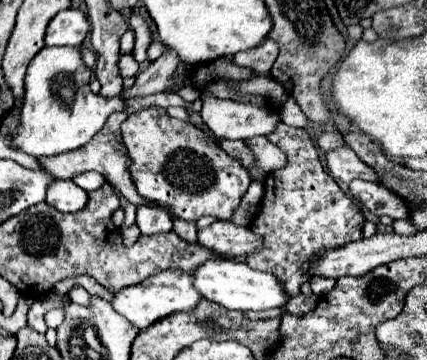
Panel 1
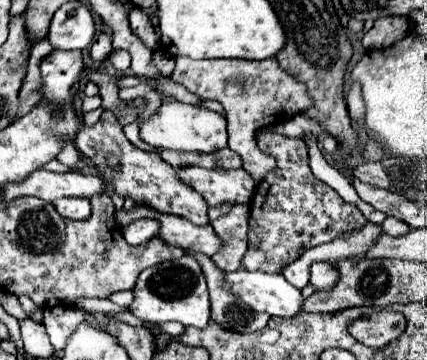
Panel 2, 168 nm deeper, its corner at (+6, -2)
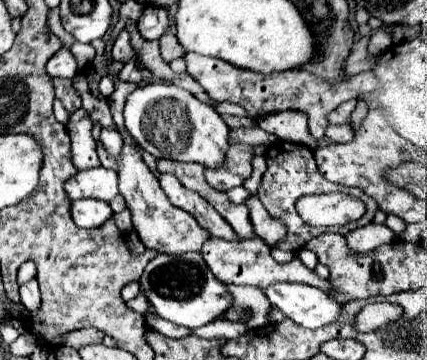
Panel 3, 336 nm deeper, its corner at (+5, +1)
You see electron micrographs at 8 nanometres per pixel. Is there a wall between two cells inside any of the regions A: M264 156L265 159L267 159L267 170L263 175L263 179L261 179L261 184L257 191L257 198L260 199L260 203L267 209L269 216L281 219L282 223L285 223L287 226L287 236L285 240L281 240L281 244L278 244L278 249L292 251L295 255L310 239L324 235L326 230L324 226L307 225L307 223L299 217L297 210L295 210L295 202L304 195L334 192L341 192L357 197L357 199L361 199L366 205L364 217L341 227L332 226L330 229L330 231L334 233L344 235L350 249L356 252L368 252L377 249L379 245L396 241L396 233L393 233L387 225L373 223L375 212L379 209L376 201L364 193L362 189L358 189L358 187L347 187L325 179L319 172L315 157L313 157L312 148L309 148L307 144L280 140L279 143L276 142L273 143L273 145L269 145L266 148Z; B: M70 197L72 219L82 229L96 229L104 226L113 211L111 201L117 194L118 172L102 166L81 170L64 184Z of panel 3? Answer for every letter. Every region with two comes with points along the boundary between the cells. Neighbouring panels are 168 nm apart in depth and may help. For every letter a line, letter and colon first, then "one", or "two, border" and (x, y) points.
A: two, border (372, 222), (365, 226), (354, 228), (344, 236)
B: two, border (71, 201), (73, 199), (89, 197), (108, 202)

